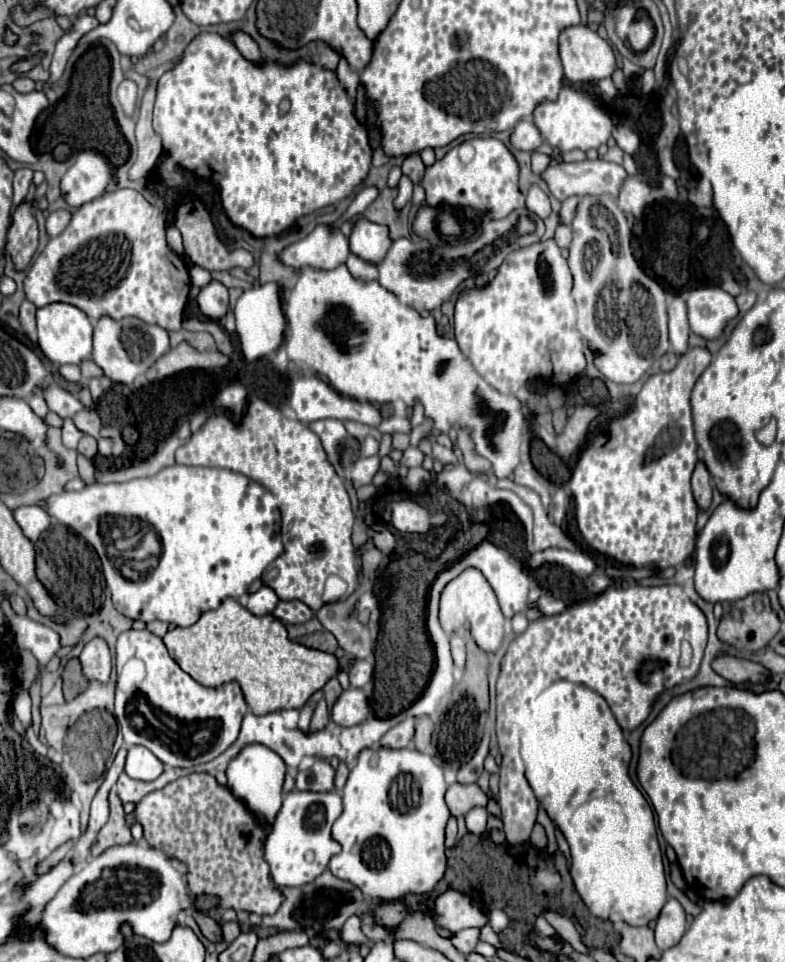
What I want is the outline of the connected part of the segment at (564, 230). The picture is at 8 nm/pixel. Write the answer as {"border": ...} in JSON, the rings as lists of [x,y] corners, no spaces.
{"border":[[[558,224],[558,228],[556,228],[556,244],[560,248],[568,248],[570,240],[572,240],[572,228],[568,224]]]}

